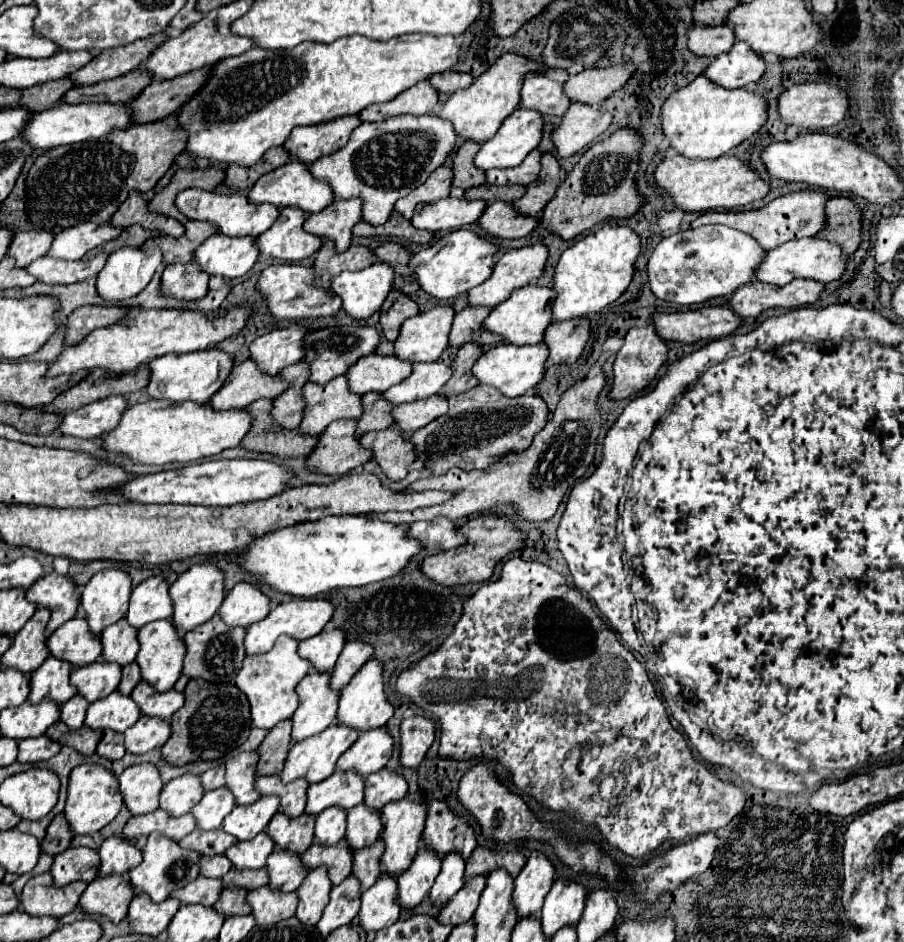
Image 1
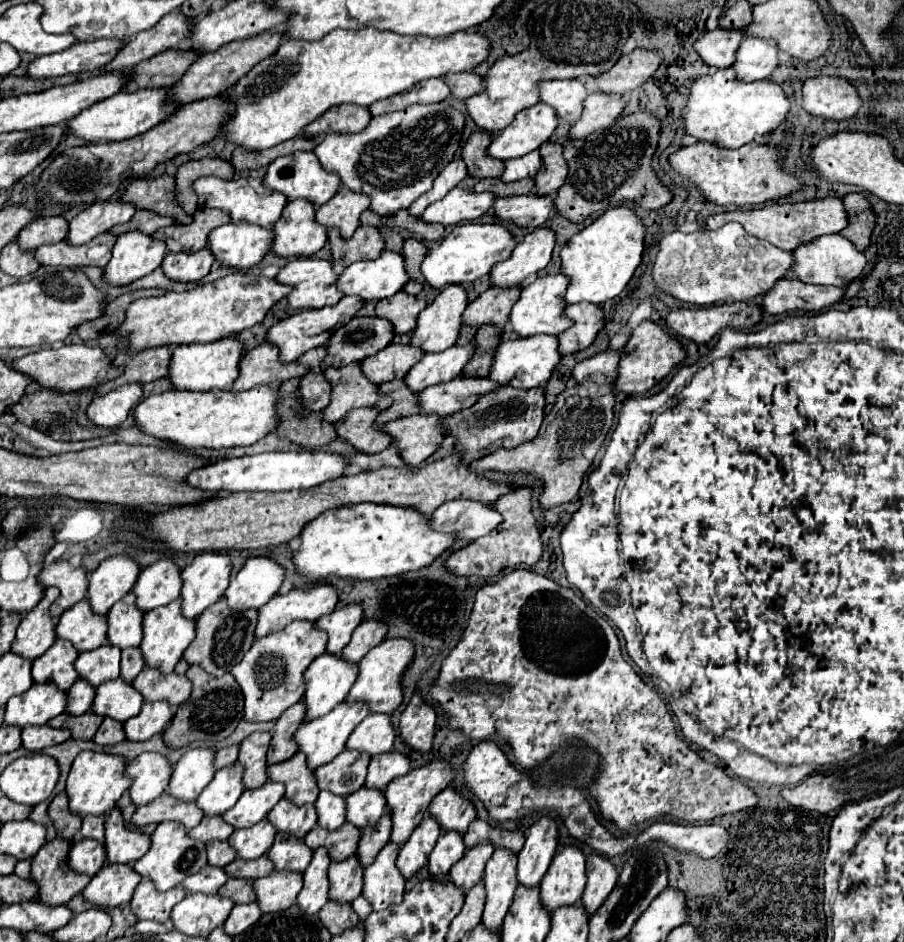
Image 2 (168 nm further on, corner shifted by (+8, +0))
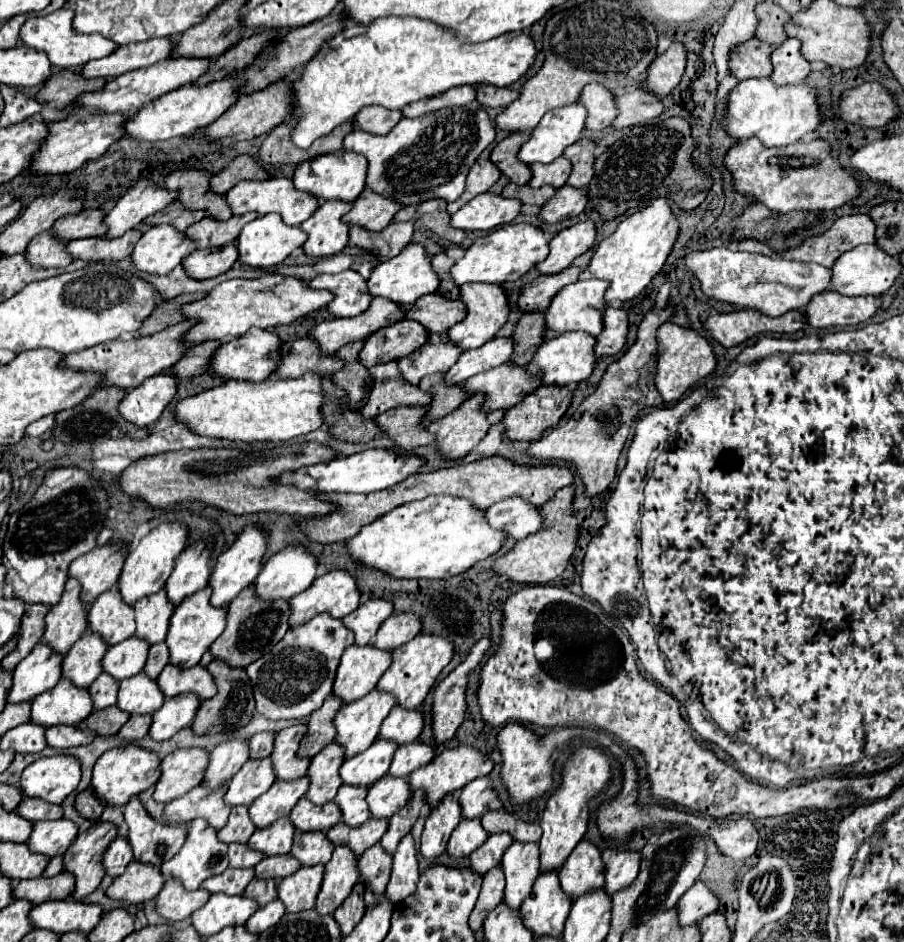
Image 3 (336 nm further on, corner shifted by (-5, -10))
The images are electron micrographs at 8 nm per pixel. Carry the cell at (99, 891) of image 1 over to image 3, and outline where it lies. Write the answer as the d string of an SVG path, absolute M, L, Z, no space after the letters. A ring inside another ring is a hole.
M133 860L127 870L113 880L107 896L113 900L125 900L129 904L143 904L147 900L153 900L163 884L165 880L163 874L159 874L157 866Z

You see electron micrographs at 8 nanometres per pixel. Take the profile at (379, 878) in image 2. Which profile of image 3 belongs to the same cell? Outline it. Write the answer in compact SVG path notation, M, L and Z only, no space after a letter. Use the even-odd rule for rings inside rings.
M407 834L399 842L397 852L393 854L393 872L385 892L387 898L391 898L393 902L405 900L415 892L417 880L419 880L419 860L415 850L415 840L411 834Z

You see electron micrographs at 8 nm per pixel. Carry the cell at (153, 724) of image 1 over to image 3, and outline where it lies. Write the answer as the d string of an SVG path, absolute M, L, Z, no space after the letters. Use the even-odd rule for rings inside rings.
M179 694L179 698L167 698L165 704L153 714L149 734L153 740L169 740L181 728L189 726L197 714L199 698L195 694Z

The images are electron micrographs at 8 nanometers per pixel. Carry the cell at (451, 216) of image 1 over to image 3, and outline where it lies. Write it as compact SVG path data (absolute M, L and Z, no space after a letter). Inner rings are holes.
M491 192L475 196L469 204L451 216L451 226L469 230L491 230L501 224L509 224L517 218L521 204L515 198L503 198Z

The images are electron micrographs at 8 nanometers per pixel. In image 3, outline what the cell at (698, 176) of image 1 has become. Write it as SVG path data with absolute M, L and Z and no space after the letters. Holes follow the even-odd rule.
M757 138L741 140L727 152L725 166L735 178L737 192L749 194L755 202L761 202L777 212L791 212L799 208L833 210L853 202L861 194L861 182L831 156L831 144L821 138L779 148L767 148Z

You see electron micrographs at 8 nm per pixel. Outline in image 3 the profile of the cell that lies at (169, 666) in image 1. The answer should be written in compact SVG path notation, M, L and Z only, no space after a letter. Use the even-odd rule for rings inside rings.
M205 586L203 590L187 596L173 612L171 616L171 626L167 632L167 646L171 652L171 664L175 666L183 666L183 668L191 668L195 664L199 664L203 652L215 642L215 638L219 638L219 634L225 630L225 618L227 618L227 608L217 608L211 606L209 602L211 598L211 586Z

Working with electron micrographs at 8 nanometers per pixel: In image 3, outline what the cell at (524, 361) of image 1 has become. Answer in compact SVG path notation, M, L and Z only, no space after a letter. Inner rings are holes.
M575 332L575 334L561 334L553 340L547 340L541 344L541 348L537 350L537 354L533 356L531 364L527 364L527 372L533 376L543 376L543 384L559 384L559 386L567 386L567 388L575 388L581 380L589 378L595 364L597 364L597 356L593 352L597 338L591 334L583 334L583 332Z

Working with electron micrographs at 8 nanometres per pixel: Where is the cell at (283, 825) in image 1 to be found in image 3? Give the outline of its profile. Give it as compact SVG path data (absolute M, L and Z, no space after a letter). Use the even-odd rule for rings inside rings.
M301 798L291 814L289 814L291 822L295 824L295 828L309 832L309 830L321 830L327 832L331 826L335 826L341 820L339 814L339 806L335 806L335 802L329 802L325 806L315 806L309 798Z

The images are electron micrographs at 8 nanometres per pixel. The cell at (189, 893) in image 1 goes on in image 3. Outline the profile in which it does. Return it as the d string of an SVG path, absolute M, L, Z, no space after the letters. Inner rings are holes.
M227 868L225 872L221 872L219 876L207 878L203 882L203 888L209 890L211 894L215 892L225 892L229 896L235 894L243 894L245 886L255 878L253 868Z

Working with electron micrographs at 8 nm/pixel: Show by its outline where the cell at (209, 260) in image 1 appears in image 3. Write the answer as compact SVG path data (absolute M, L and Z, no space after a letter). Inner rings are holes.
M265 214L241 230L239 258L253 268L269 268L281 264L305 240L307 234L299 226L287 226L279 214Z

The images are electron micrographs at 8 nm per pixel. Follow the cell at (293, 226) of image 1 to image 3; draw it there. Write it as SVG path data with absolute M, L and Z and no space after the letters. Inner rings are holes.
M323 202L313 214L311 218L307 218L301 228L307 232L307 242L303 244L303 252L307 256L313 258L323 258L323 256L335 256L339 252L345 250L345 246L349 244L349 224L343 222L343 216L347 214L347 210L351 210L349 202Z

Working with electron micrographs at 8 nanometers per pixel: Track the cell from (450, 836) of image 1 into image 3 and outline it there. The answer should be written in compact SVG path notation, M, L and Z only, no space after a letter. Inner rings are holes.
M489 776L475 778L467 786L463 786L459 794L459 804L463 808L463 818L479 818L489 810L503 808L503 802L493 790Z

